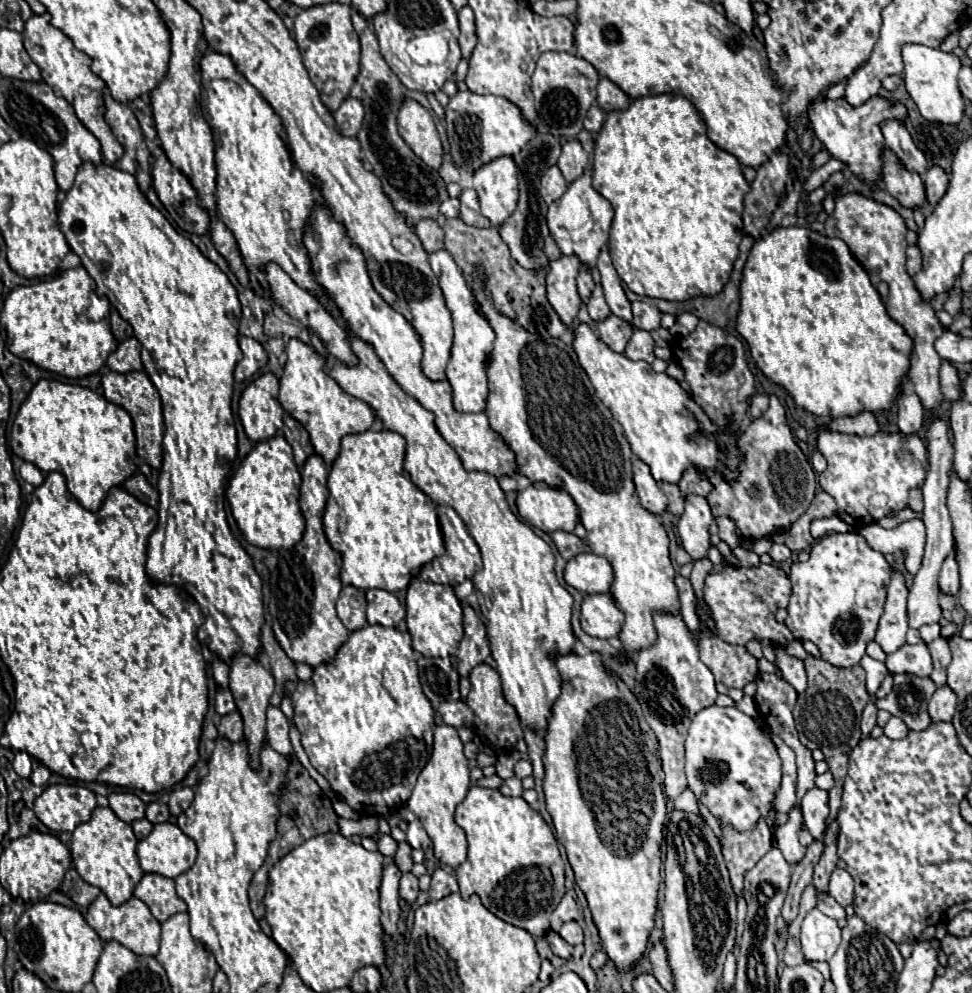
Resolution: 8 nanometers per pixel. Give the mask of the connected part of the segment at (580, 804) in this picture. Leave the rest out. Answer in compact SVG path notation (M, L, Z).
M588 652L588 656L578 656L578 654L566 654L566 656L558 656L556 658L556 668L564 678L564 686L562 686L562 694L558 696L558 700L552 706L552 718L548 722L548 730L544 734L544 742L546 742L546 750L544 750L544 768L546 768L546 776L544 776L544 794L546 794L546 808L552 816L552 824L556 828L556 838L558 842L562 842L562 846L566 848L568 854L568 862L576 874L576 884L580 886L580 890L584 892L594 924L598 928L600 934L600 944L606 950L608 958L612 960L612 964L616 966L618 972L628 972L634 968L634 964L638 964L638 960L644 956L646 946L648 946L648 938L650 932L654 928L654 920L656 920L656 910L658 910L658 886L660 886L660 866L662 866L662 848L660 842L664 840L664 820L666 820L666 794L664 794L664 772L660 766L660 756L658 756L658 742L654 732L650 730L650 726L644 722L642 716L642 708L638 704L638 700L634 698L634 694L614 676L606 674L600 662L600 654Z

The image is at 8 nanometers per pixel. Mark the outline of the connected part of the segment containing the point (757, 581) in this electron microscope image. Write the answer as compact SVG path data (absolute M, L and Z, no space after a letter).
M760 564L760 568L732 568L726 566L718 574L706 576L704 586L704 602L712 612L716 634L730 644L746 644L750 640L762 640L768 638L774 642L774 646L786 646L790 640L794 640L792 632L784 624L778 624L774 620L774 614L778 608L788 606L790 600L790 580L786 574L768 564Z

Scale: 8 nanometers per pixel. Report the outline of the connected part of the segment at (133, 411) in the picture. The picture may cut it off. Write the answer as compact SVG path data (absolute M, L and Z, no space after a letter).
M104 372L102 376L102 388L104 388L104 398L120 408L124 408L132 422L134 422L134 432L136 432L136 454L144 458L152 468L160 468L162 464L162 436L164 436L164 422L162 422L162 404L160 404L160 394L156 386L150 382L146 372L128 372L128 374L118 374L118 372Z

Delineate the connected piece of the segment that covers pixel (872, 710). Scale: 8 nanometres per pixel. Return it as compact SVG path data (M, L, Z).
M868 702L862 714L862 738L868 738L870 730L876 726L876 712L878 708L874 706L874 702Z

